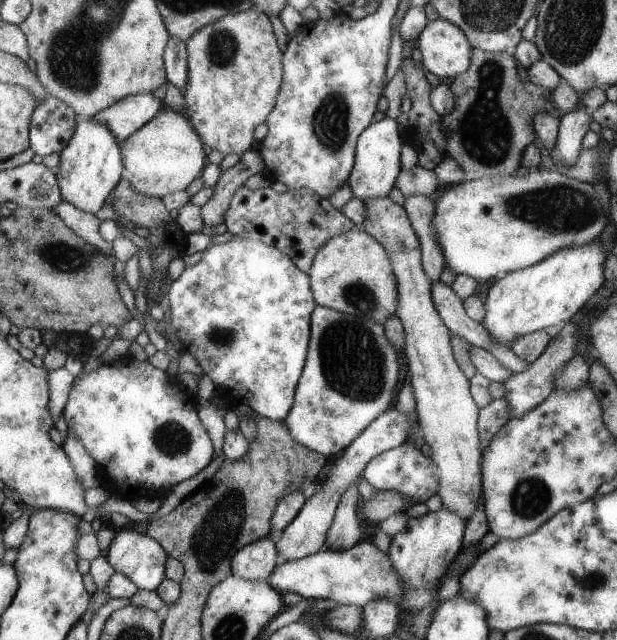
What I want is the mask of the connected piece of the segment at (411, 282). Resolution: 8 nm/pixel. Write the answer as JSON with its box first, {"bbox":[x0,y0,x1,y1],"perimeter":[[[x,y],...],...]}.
{"bbox":[362,196,483,520],"perimeter":[[[389,196],[362,199],[362,205],[364,205],[364,215],[366,215],[364,221],[362,221],[364,232],[384,247],[385,253],[392,263],[393,275],[397,281],[397,309],[394,309],[393,315],[398,317],[403,329],[404,348],[402,353],[408,360],[408,374],[410,376],[408,385],[410,385],[412,397],[414,397],[417,426],[422,429],[424,442],[432,451],[429,457],[433,459],[439,470],[440,488],[437,495],[442,500],[443,509],[452,509],[454,513],[462,513],[462,517],[466,517],[466,520],[468,520],[476,507],[480,505],[480,498],[483,497],[481,454],[478,448],[478,431],[476,430],[480,409],[469,393],[469,381],[465,377],[464,371],[460,369],[453,357],[453,345],[449,329],[441,321],[441,317],[433,305],[432,283],[421,267],[421,241],[409,221],[406,211]]]}

